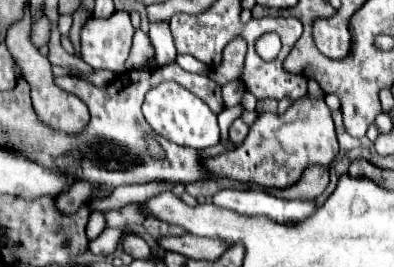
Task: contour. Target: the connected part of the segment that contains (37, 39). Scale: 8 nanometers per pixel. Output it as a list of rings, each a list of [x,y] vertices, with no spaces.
[[[42,16],[38,22],[32,24],[30,40],[34,42],[36,48],[40,48],[40,46],[46,46],[48,44],[48,38],[50,38],[50,22],[48,22],[46,16]]]

